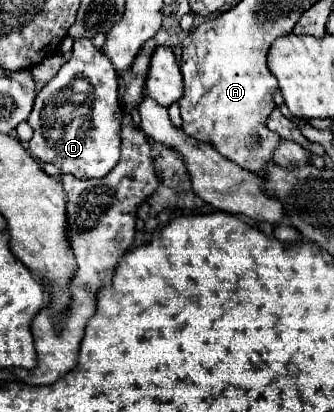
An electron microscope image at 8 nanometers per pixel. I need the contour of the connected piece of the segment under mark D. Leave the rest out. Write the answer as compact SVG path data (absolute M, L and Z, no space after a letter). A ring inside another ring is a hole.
M86 37L74 39L72 57L68 59L68 63L64 63L60 67L60 71L56 73L56 77L52 81L48 81L48 85L44 85L36 95L34 109L28 117L28 123L34 129L34 137L30 139L30 153L34 159L44 161L44 163L54 163L60 167L60 173L72 173L78 179L104 177L104 173L108 173L120 161L122 117L124 117L124 113L122 113L122 107L118 101L118 75L116 75L112 61L108 61L108 57L104 57L104 53L98 47L94 47L91 39ZM74 79L86 79L92 85L90 93L76 95L74 91L68 91L66 87Z

